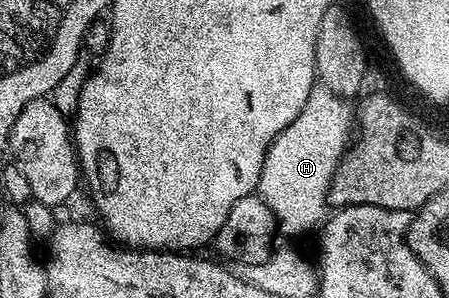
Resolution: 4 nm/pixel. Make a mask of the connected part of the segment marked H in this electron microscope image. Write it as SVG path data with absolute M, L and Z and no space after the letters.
M316 85L293 125L285 128L269 145L261 165L257 193L267 202L269 209L273 209L282 234L283 231L287 235L314 232L324 222L329 211L327 194L337 165L352 142L353 128L357 123L356 112L351 106L348 100L334 95L327 87Z

